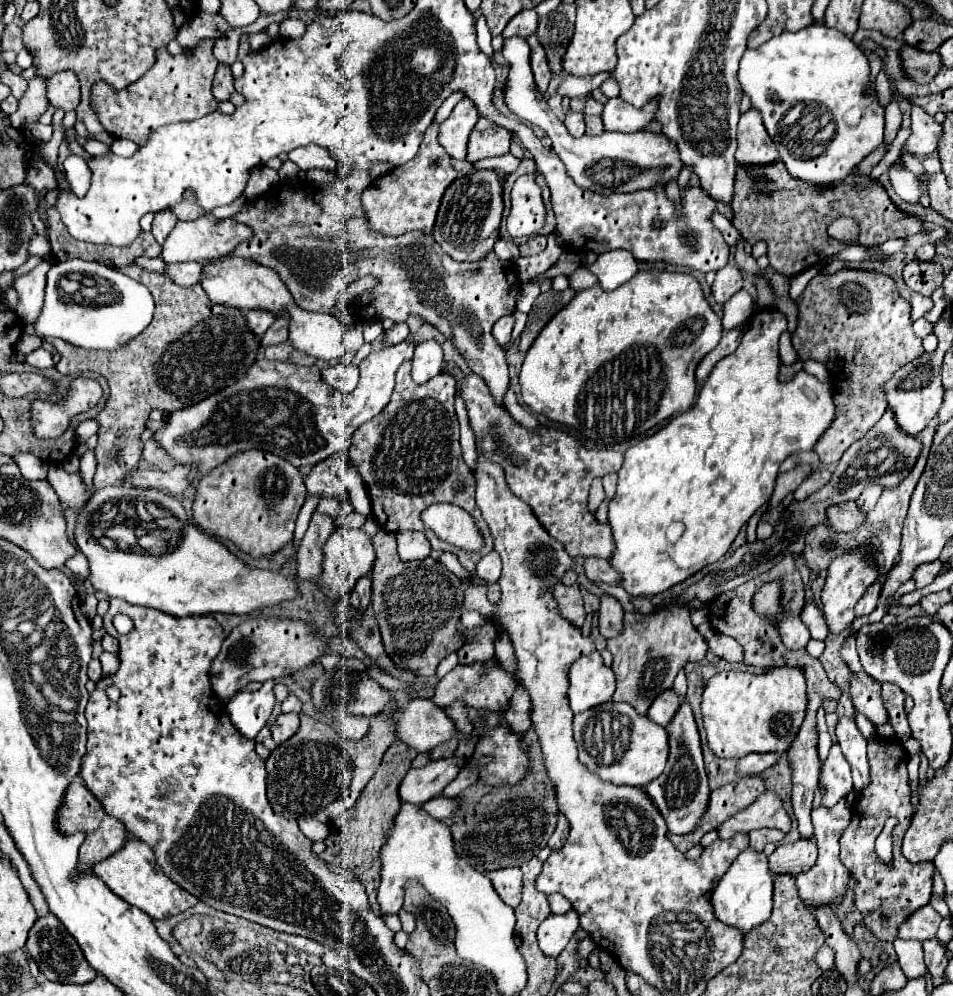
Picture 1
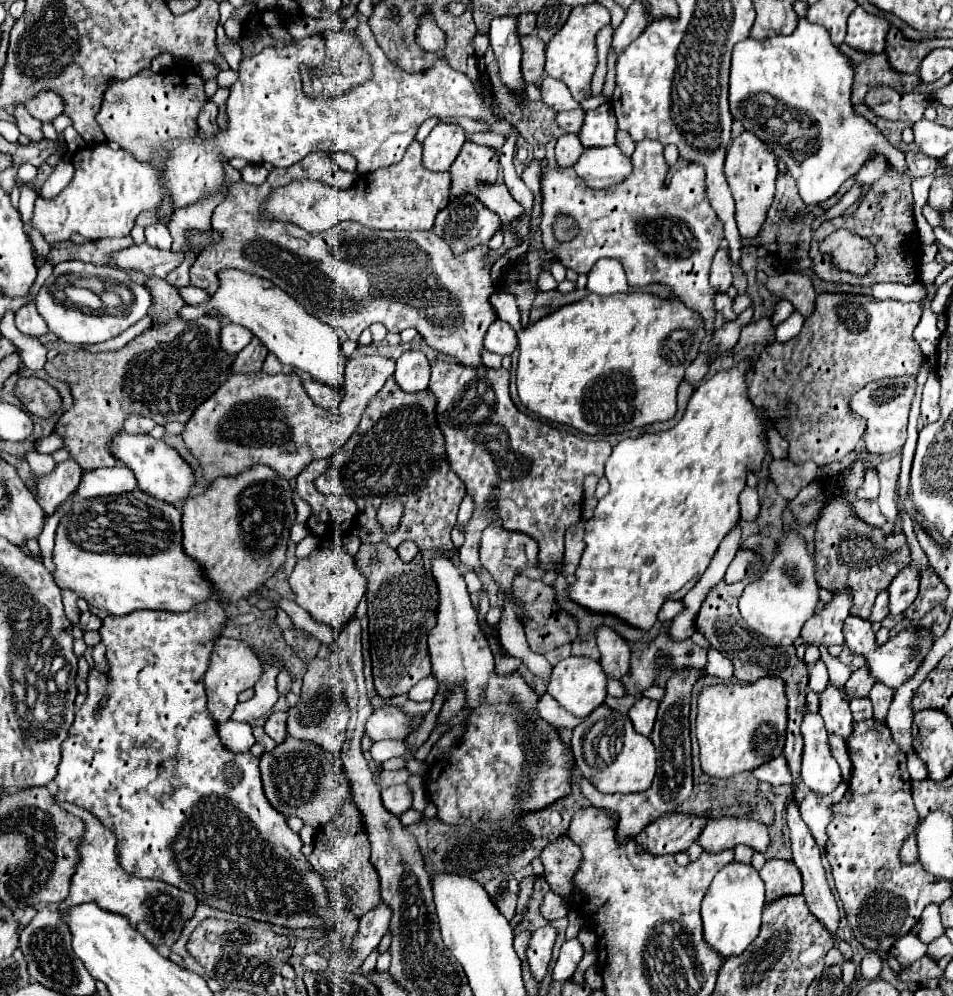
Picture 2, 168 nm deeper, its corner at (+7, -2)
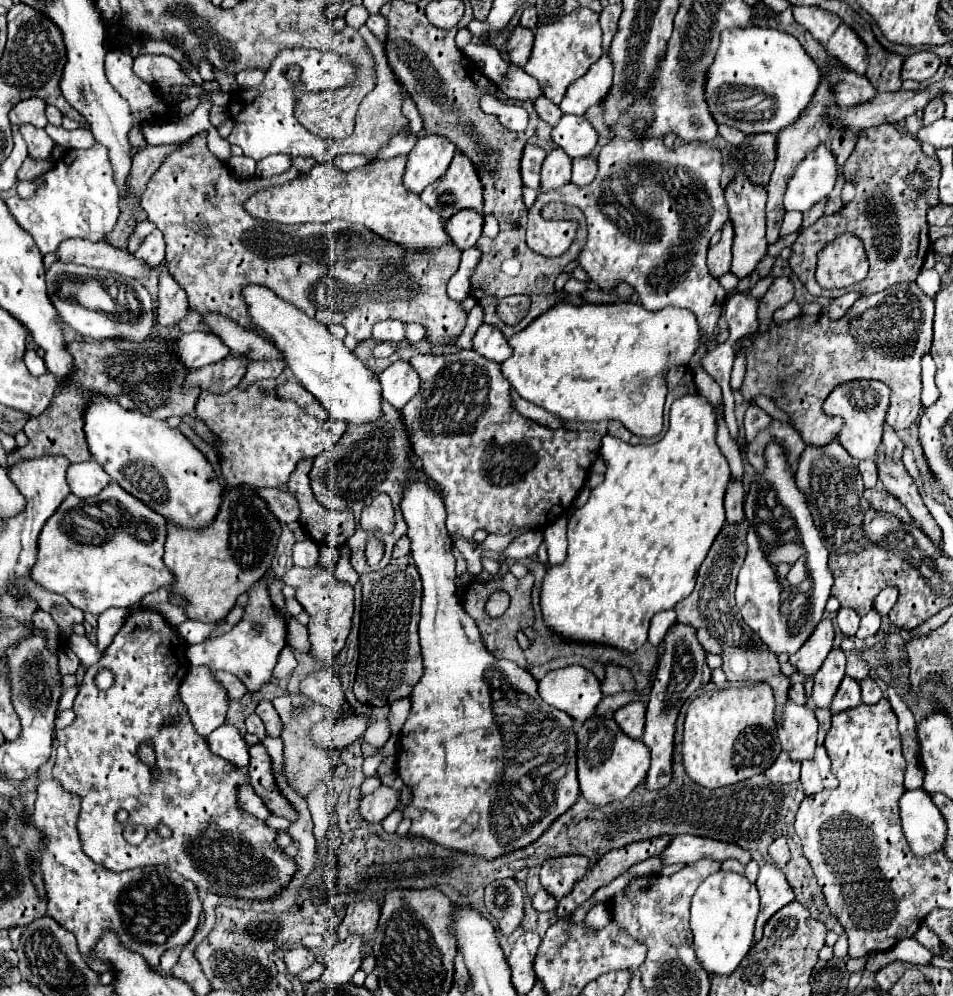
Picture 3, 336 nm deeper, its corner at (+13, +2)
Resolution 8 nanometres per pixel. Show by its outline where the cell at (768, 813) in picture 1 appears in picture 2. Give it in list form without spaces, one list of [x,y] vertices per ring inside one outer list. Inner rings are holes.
[[[719,818],[705,824],[697,838],[705,852],[721,852],[745,844],[755,852],[765,852],[769,846],[769,832],[765,824],[751,818]]]

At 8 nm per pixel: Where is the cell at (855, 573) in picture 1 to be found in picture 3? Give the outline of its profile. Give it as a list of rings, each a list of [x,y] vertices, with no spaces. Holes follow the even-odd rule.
[[[823,618],[813,630],[813,634],[805,640],[805,644],[793,656],[789,656],[789,662],[795,664],[795,668],[807,676],[815,674],[821,668],[827,654],[831,652],[833,638],[835,638],[833,620]]]

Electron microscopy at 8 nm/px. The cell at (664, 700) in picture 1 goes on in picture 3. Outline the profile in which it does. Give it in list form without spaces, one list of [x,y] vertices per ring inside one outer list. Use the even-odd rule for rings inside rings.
[[[631,702],[623,708],[619,708],[613,718],[617,720],[619,728],[631,736],[631,738],[641,738],[643,736],[643,724],[645,724],[645,704],[643,702]]]

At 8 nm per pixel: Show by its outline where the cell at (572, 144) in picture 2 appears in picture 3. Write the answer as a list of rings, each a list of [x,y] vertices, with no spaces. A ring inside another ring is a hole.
[[[555,148],[547,154],[541,172],[541,192],[555,190],[571,180],[571,158],[563,148]]]

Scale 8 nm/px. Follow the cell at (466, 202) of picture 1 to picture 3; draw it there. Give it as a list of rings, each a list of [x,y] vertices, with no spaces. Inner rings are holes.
[[[463,208],[449,220],[445,220],[445,232],[459,250],[475,246],[475,242],[481,238],[481,230],[483,230],[483,214],[473,212],[469,208]]]

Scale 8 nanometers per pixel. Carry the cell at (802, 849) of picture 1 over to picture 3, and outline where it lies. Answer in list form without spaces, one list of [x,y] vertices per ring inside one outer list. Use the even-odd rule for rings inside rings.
[[[765,864],[759,870],[759,878],[757,878],[757,890],[761,894],[761,910],[755,922],[755,940],[759,940],[763,936],[763,926],[765,922],[785,904],[795,900],[793,888],[789,886],[785,874],[773,866],[773,864]]]

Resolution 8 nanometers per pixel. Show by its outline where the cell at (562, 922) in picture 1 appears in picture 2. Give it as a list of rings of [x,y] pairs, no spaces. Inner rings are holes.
[[[551,924],[539,928],[533,932],[531,936],[531,942],[527,946],[527,964],[529,964],[529,970],[531,970],[531,976],[535,976],[535,980],[543,980],[545,974],[547,974],[547,966],[549,966],[549,960],[551,960],[551,948],[553,948],[553,942],[555,942],[555,928]]]

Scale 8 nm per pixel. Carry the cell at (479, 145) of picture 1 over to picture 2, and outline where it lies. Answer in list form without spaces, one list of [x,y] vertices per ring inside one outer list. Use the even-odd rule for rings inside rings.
[[[465,142],[457,160],[451,164],[449,174],[451,200],[461,194],[475,194],[479,184],[493,184],[499,180],[499,156],[487,146]]]

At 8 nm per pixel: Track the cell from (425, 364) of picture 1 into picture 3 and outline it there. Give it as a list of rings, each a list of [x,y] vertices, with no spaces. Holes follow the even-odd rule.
[[[397,360],[379,374],[383,398],[395,408],[403,408],[419,392],[419,376],[407,360]]]

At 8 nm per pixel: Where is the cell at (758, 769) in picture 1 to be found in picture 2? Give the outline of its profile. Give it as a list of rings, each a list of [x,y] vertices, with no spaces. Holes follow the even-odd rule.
[[[777,756],[775,760],[763,764],[761,768],[755,768],[753,770],[755,778],[761,780],[761,782],[769,782],[773,786],[785,786],[785,784],[793,784],[793,776],[789,772],[789,766],[787,766],[787,760],[785,756]]]

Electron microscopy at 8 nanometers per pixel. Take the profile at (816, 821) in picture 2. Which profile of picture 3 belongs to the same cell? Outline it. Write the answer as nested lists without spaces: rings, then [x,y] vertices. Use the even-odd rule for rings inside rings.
[[[817,746],[815,758],[811,762],[805,762],[801,768],[801,784],[805,790],[805,796],[811,796],[815,792],[821,792],[825,788],[835,788],[837,778],[831,774],[831,760],[823,746]]]

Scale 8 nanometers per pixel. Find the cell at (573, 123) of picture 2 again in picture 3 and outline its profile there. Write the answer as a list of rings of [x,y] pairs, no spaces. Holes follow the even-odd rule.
[[[545,96],[535,102],[535,110],[537,110],[539,118],[543,118],[549,126],[557,126],[559,120],[561,120],[561,116],[563,116],[561,108],[559,108],[557,104],[553,104],[553,102],[551,102],[549,98],[545,98]]]

